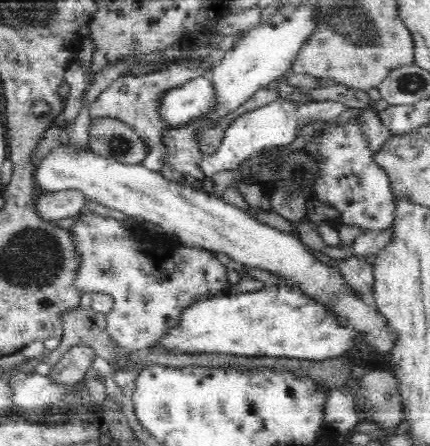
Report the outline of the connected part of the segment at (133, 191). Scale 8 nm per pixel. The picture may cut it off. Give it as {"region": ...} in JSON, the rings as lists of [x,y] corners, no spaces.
{"region":[[[57,146],[57,148],[51,150],[51,154],[47,158],[43,158],[43,162],[35,169],[37,169],[36,184],[39,184],[45,190],[49,190],[49,192],[59,193],[77,189],[82,196],[87,196],[89,200],[97,200],[97,202],[105,204],[107,208],[119,210],[119,212],[123,212],[130,217],[136,217],[143,222],[148,221],[161,226],[161,228],[164,228],[164,233],[170,235],[178,243],[185,243],[191,247],[201,249],[209,248],[214,254],[215,252],[223,252],[230,258],[231,262],[247,264],[247,266],[259,266],[259,268],[265,268],[269,272],[279,272],[281,276],[287,276],[289,286],[303,284],[309,290],[306,298],[324,306],[336,318],[338,324],[341,324],[342,328],[350,328],[352,332],[359,330],[361,336],[365,338],[365,342],[375,352],[387,354],[398,344],[399,333],[389,327],[387,318],[383,320],[383,316],[377,316],[375,308],[367,306],[361,298],[357,298],[353,294],[352,287],[348,285],[347,279],[344,278],[339,267],[316,258],[316,255],[313,255],[305,247],[301,239],[299,240],[285,231],[279,231],[257,221],[249,215],[248,211],[243,211],[235,205],[228,204],[223,199],[219,200],[219,196],[209,195],[208,192],[195,189],[191,185],[185,185],[185,183],[169,181],[161,175],[160,171],[151,171],[144,167],[142,163],[123,164],[111,158],[95,156],[94,152],[89,152],[89,148],[75,149],[71,146]]]}

